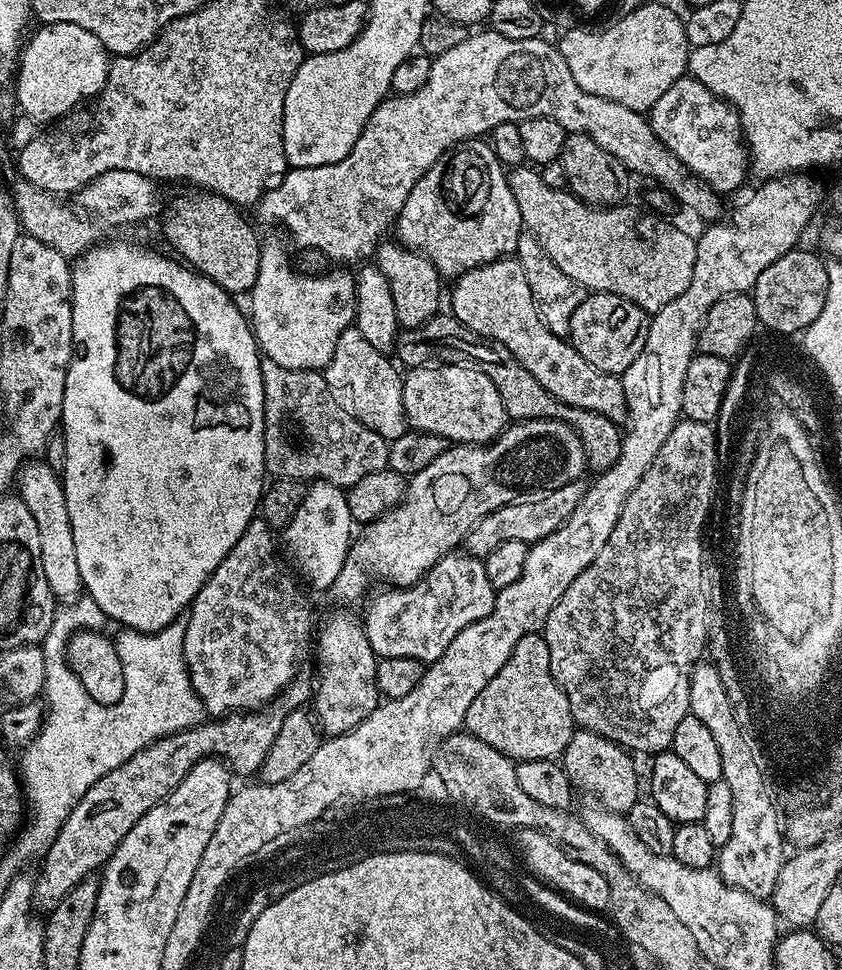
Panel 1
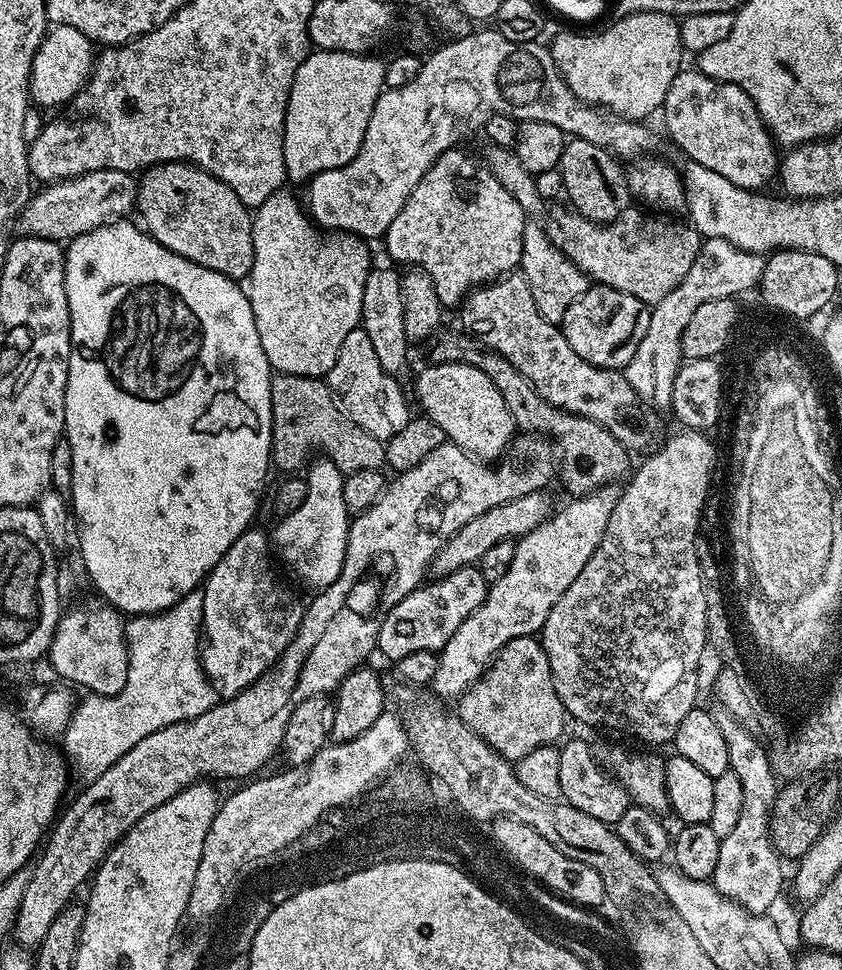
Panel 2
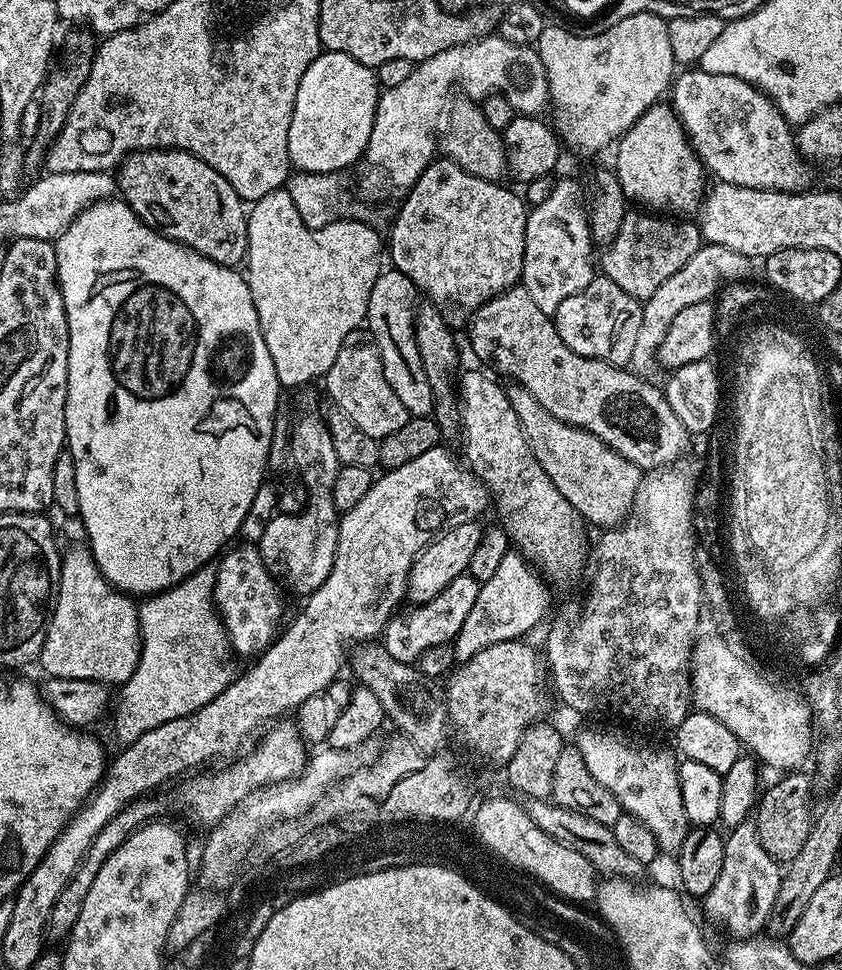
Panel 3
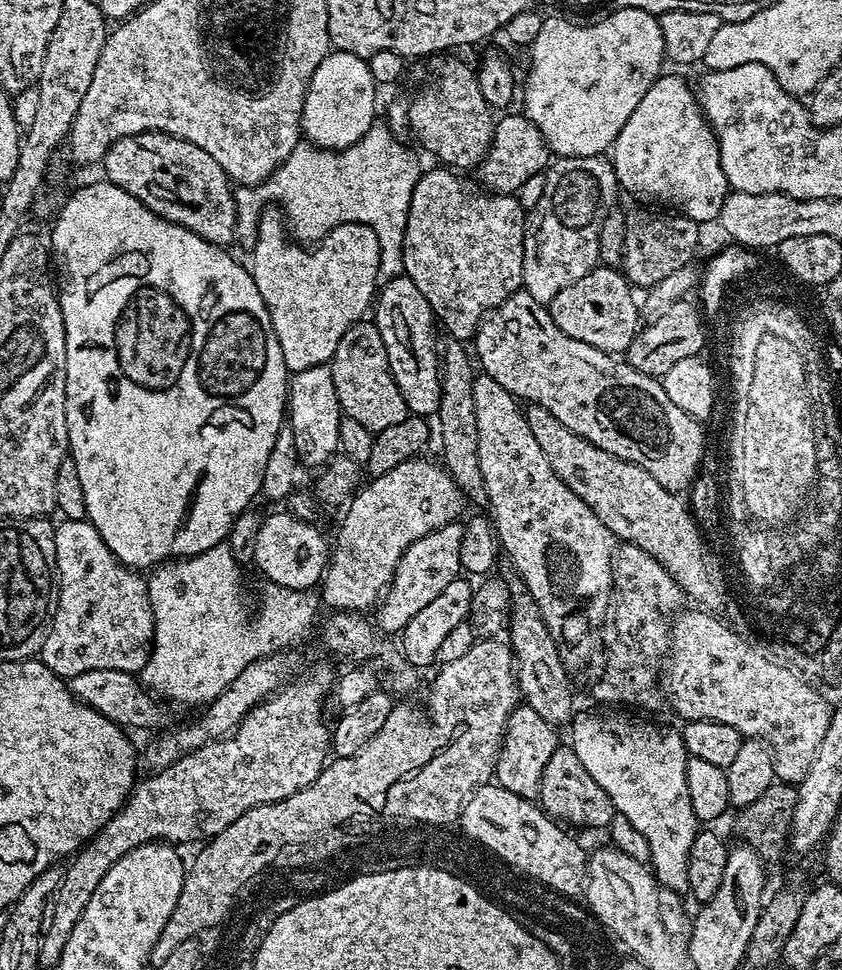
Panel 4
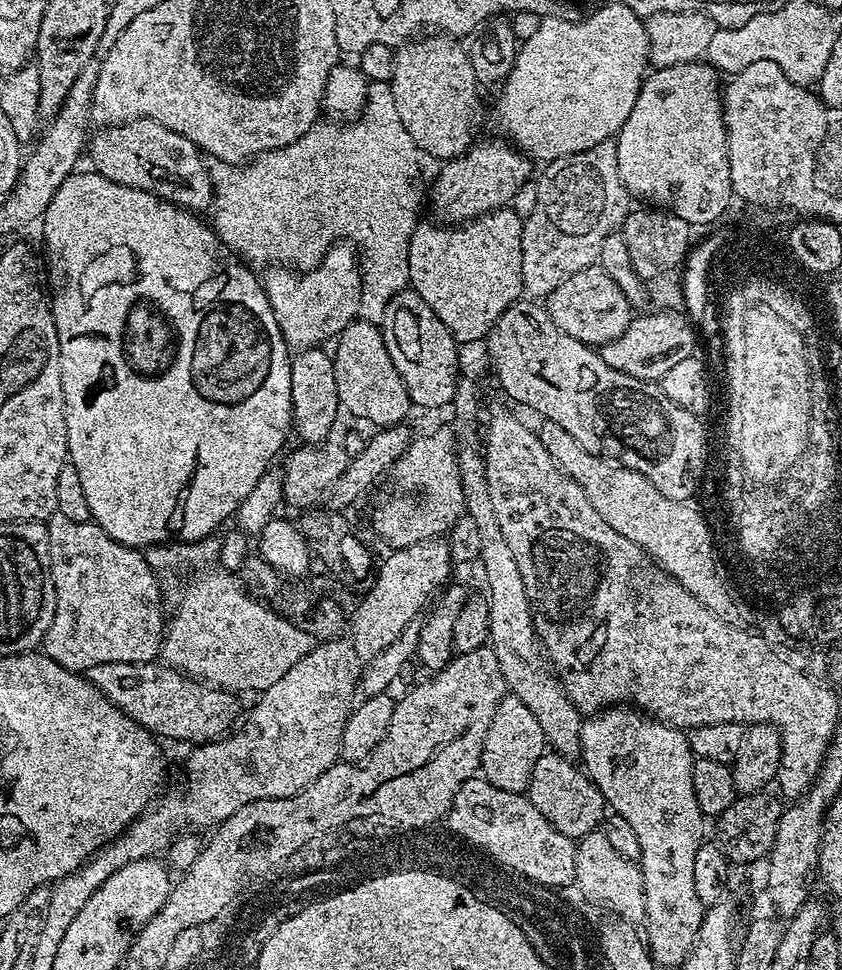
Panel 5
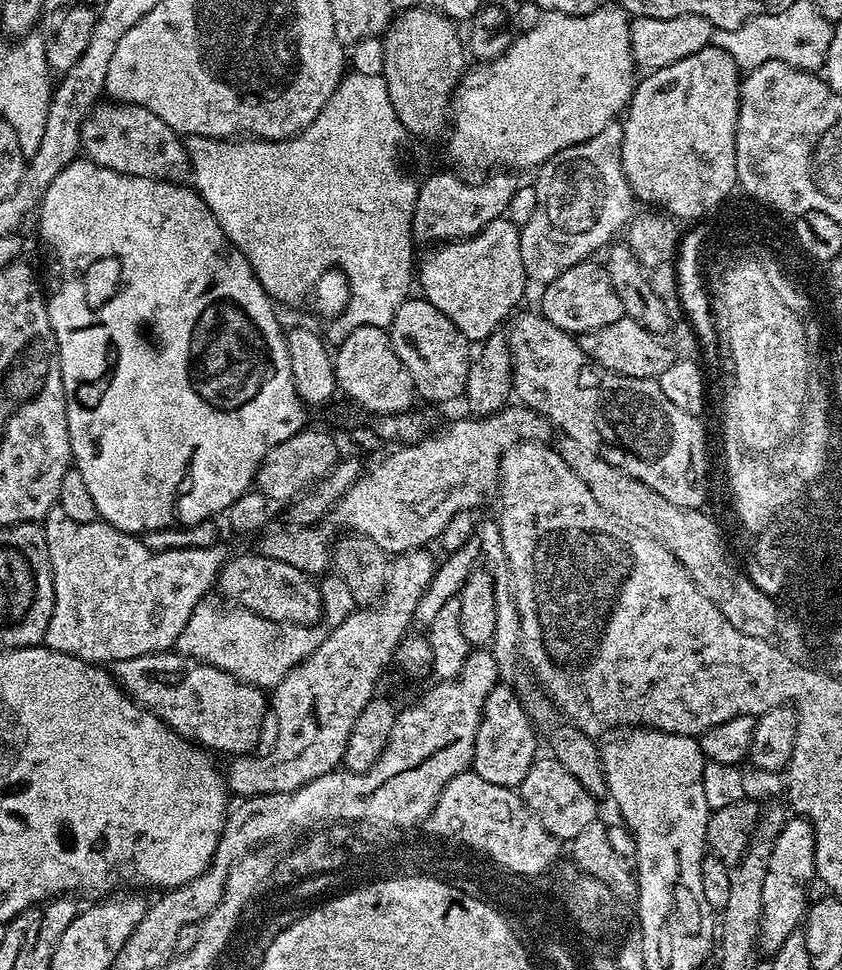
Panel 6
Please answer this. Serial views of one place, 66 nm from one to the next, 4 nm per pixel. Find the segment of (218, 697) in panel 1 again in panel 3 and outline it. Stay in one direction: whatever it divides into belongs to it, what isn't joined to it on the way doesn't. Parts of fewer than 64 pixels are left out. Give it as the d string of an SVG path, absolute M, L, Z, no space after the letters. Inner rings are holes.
M244 544L239 547L229 547L219 557L212 598L216 601L216 610L224 622L224 628L228 631L231 651L235 655L237 652L240 656L256 658L281 631L284 600L280 596L281 587L269 573L259 549L255 545Z

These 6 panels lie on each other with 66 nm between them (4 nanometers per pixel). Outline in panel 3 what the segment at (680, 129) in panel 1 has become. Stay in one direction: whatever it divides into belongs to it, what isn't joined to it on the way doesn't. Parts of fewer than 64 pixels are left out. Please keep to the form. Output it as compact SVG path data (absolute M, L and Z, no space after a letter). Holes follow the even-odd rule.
M684 70L675 77L674 83L670 88L670 104L678 115L680 124L684 128L689 143L696 151L702 164L709 173L716 175L715 179L721 184L733 184L734 186L746 186L747 188L765 188L771 192L799 192L807 189L812 180L808 173L809 165L805 163L799 152L796 151L796 138L794 135L793 125L788 123L788 119L778 110L778 106L764 92L761 92L756 85L751 84L748 80L743 80L730 74L710 74L699 70Z

